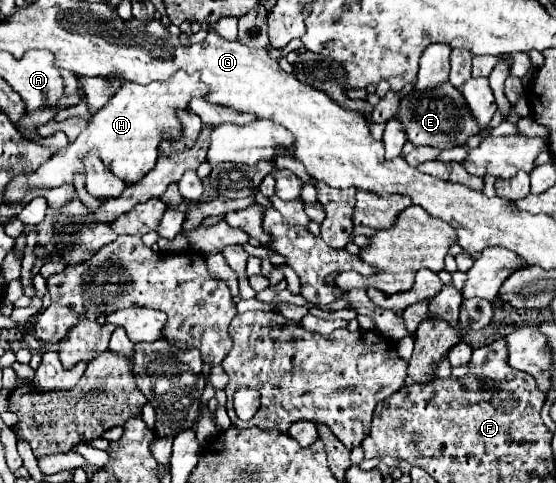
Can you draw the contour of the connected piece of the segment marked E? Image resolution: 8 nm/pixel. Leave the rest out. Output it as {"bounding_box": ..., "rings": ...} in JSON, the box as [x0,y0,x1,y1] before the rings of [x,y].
{"bounding_box":[395,83,479,149],"rings":[[[443,83],[443,85],[439,85],[435,89],[427,89],[427,91],[411,91],[409,95],[401,97],[395,119],[399,119],[403,123],[407,139],[413,145],[431,145],[437,149],[465,145],[467,137],[479,131],[479,125],[471,117],[463,95],[451,83]]]}

